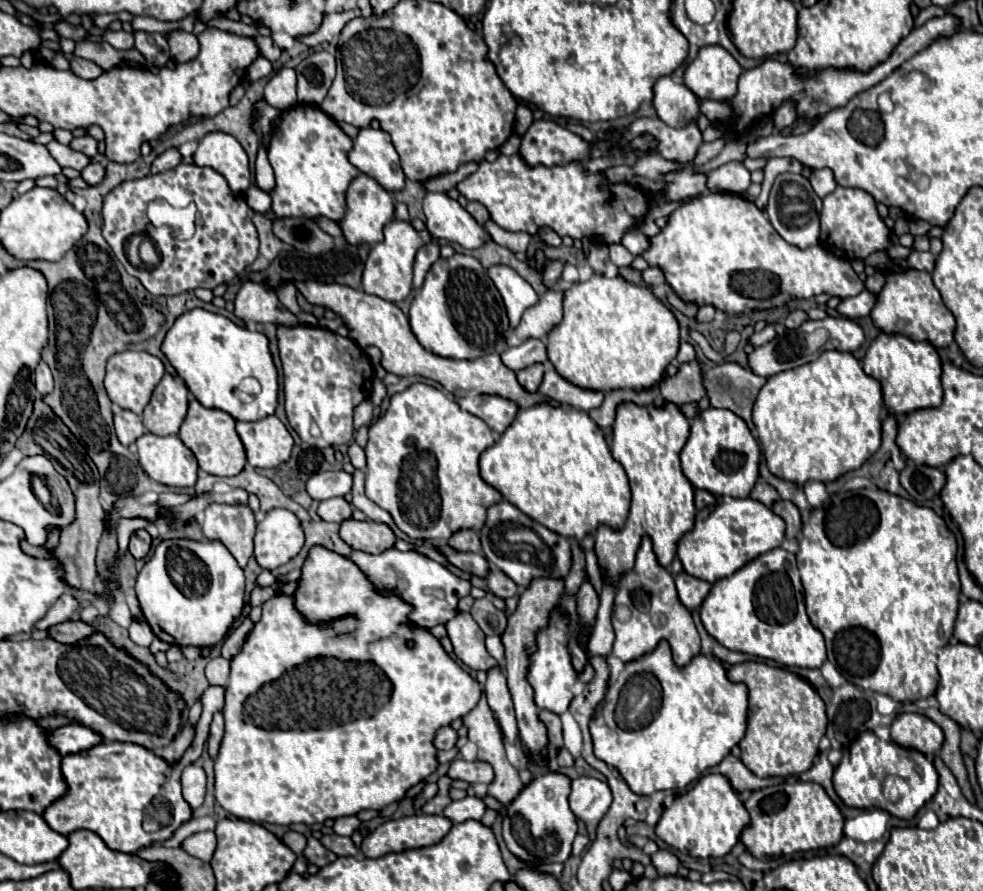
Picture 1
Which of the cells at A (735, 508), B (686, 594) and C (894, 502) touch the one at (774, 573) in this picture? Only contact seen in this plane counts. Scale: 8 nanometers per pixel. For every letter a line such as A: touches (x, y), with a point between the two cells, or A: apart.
A: touches (746, 563)
B: touches (705, 597)
C: touches (806, 609)

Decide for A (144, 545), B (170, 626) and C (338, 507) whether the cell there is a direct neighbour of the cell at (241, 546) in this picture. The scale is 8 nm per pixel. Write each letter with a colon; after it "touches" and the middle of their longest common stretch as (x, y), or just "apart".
A: apart
B: touches (227, 551)
C: apart

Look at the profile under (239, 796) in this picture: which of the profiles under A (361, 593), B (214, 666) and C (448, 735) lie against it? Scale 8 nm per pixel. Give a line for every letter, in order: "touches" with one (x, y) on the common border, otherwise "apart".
A: touches (341, 616)
B: touches (229, 672)
C: touches (436, 735)

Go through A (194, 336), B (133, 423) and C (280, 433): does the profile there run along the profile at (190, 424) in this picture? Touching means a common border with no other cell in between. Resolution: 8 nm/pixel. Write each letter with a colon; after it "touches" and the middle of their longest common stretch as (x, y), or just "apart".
A: touches (213, 408)
B: apart
C: touches (241, 441)

